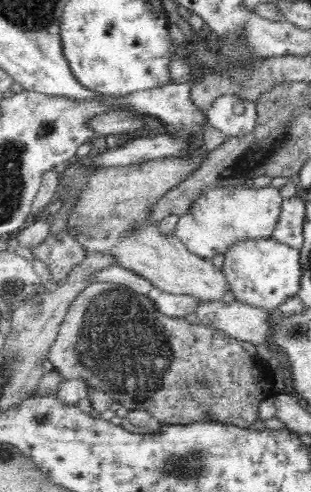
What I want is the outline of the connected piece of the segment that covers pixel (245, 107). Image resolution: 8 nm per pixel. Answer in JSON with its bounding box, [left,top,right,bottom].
[205,94,256,137]

